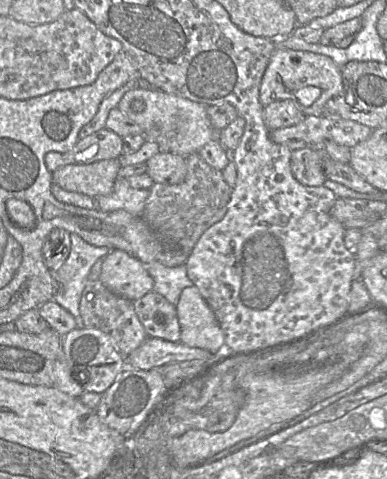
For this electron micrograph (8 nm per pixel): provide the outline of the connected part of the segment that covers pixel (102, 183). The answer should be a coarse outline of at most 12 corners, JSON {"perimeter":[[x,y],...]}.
{"perimeter":[[118,158],[66,165],[53,184],[91,197],[109,195]]}

